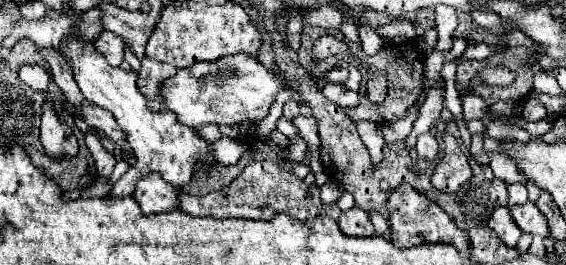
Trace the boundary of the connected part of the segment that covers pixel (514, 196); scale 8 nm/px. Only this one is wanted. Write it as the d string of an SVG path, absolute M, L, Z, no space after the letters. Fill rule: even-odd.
M509 184L507 188L509 188L509 204L507 204L509 208L513 208L517 204L525 204L525 200L527 200L525 186L521 186L521 184Z

